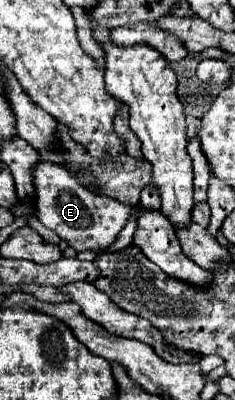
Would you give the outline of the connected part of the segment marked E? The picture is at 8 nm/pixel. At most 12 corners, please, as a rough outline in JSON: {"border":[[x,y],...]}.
{"border":[[38,163],[36,217],[76,251],[110,247],[132,207]]}

